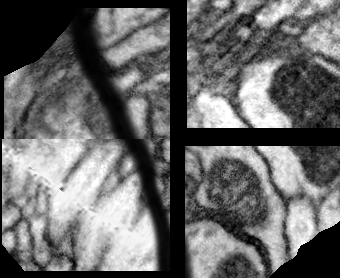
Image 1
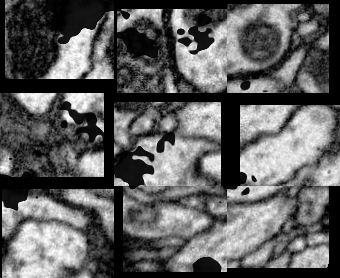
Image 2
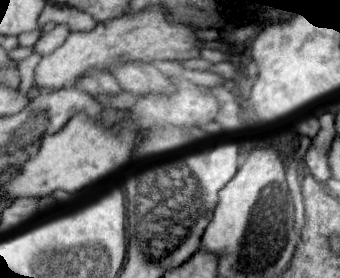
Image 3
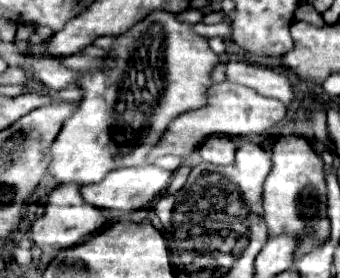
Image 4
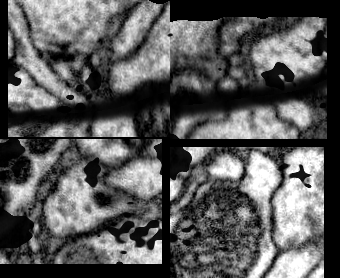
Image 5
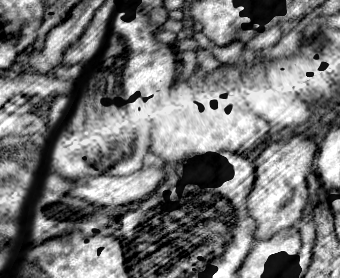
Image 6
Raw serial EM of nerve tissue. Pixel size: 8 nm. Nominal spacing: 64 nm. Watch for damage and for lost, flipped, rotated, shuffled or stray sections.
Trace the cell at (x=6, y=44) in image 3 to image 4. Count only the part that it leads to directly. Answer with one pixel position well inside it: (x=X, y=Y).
(x=15, y=76)

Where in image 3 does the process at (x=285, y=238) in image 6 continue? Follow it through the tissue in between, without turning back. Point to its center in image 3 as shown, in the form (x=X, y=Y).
(x=200, y=270)

